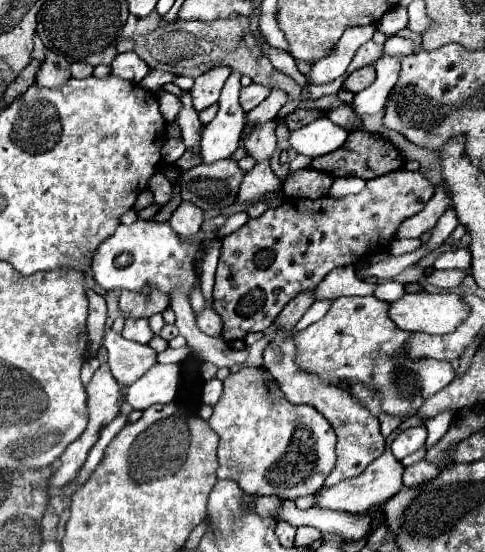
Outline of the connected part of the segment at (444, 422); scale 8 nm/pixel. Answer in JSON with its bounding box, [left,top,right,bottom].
[425,412,453,448]

